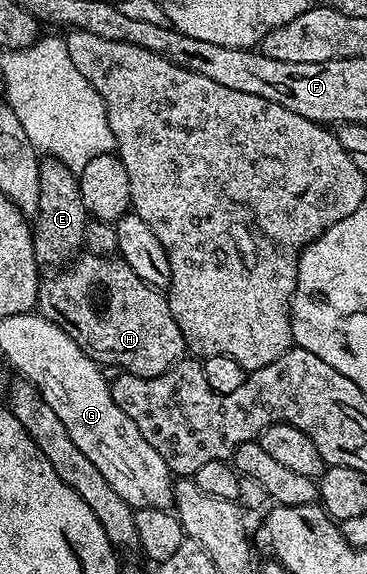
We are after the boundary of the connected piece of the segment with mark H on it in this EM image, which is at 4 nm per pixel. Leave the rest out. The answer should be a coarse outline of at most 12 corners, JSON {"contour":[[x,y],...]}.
{"contour":[[84,252],[39,282],[39,316],[101,367],[184,356],[166,296]]}

